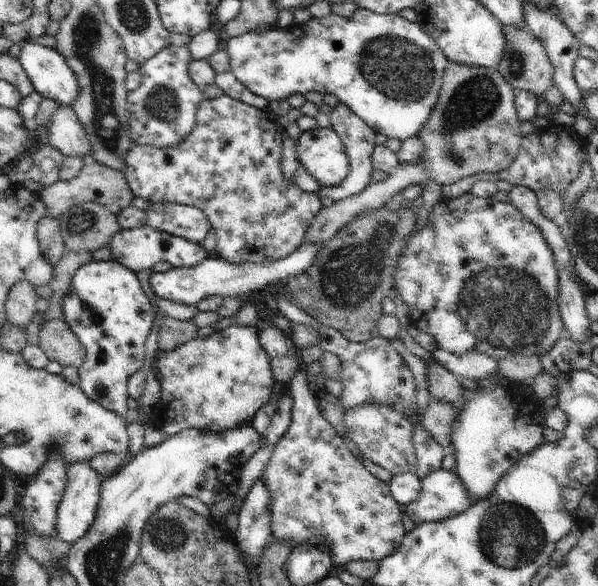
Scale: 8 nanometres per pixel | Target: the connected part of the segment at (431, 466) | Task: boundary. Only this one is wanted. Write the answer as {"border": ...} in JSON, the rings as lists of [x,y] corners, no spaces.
{"border":[[[420,422],[413,424],[413,444],[417,455],[417,468],[415,474],[423,480],[431,473],[441,468],[442,460],[446,457],[447,449],[443,448],[428,433],[428,430]]]}

